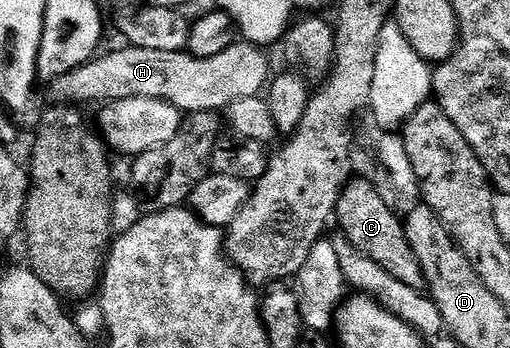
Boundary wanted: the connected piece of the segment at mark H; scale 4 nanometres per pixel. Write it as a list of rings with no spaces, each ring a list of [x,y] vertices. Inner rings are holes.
[[[245,40],[235,41],[224,52],[207,58],[197,58],[189,52],[155,52],[133,44],[104,54],[49,83],[48,90],[54,97],[51,99],[58,104],[105,104],[121,98],[155,98],[172,104],[186,116],[214,114],[218,110],[229,111],[237,102],[246,104],[257,99],[272,78],[267,51]]]

